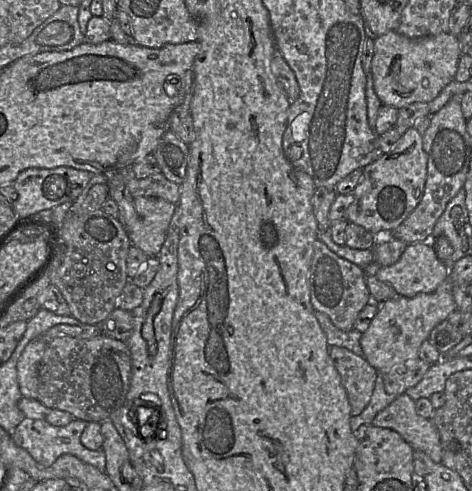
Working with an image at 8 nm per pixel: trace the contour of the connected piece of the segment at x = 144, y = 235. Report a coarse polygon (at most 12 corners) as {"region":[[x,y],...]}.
{"region":[[134,198],[131,245],[159,257],[177,204]]}

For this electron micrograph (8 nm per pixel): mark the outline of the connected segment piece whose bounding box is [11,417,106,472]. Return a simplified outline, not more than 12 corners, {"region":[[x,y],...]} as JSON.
{"region":[[25,417],[11,433],[42,466],[63,454],[106,472],[102,449],[81,443],[88,421]]}

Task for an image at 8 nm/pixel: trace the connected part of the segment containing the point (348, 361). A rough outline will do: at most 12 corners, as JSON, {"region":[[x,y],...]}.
{"region":[[331,346],[351,416],[370,402],[379,372],[364,356]]}

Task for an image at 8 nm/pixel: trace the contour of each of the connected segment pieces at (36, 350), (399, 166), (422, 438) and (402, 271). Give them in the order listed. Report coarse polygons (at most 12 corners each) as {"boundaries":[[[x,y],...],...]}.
{"boundaries":[[[31,340],[17,362],[23,397],[37,399],[39,365],[48,344]],[[423,135],[363,168],[349,223],[388,238],[424,193]],[[407,393],[372,424],[398,432],[414,450],[442,462],[440,434]],[[429,242],[406,246],[375,276],[399,295],[433,293],[449,269]]]}

